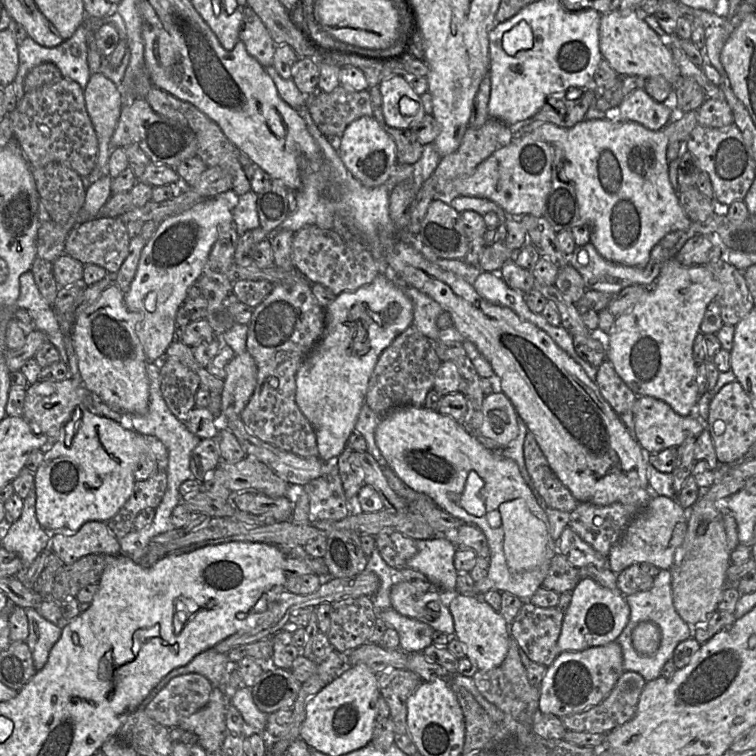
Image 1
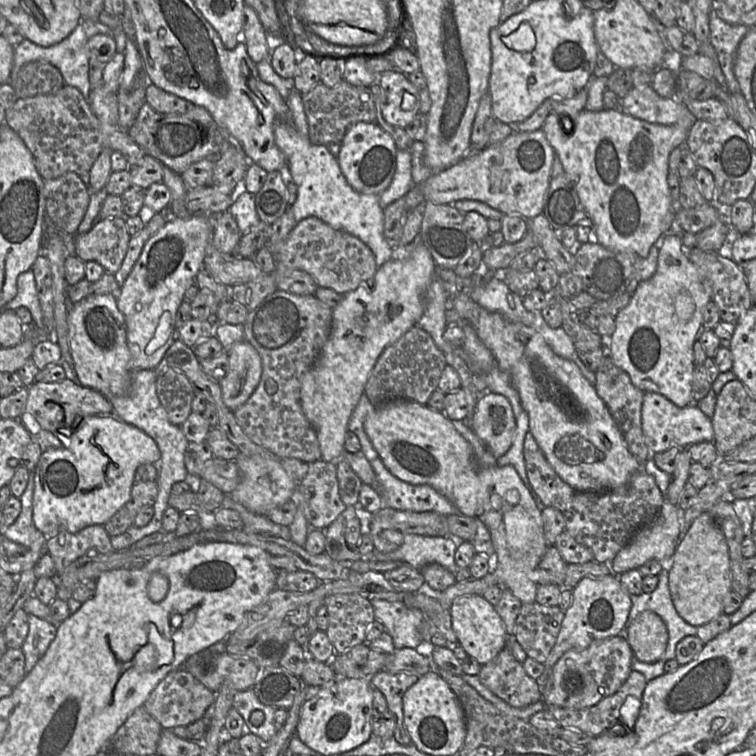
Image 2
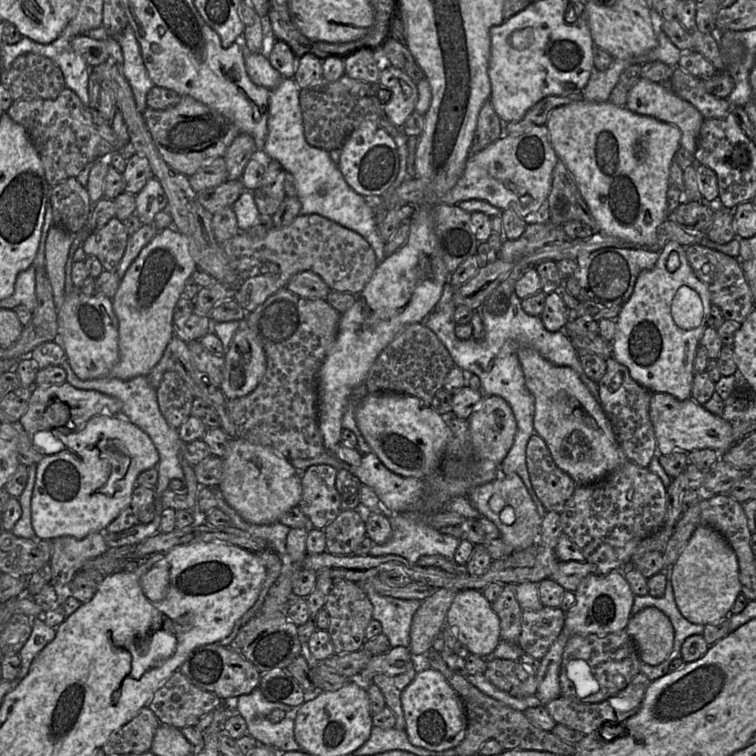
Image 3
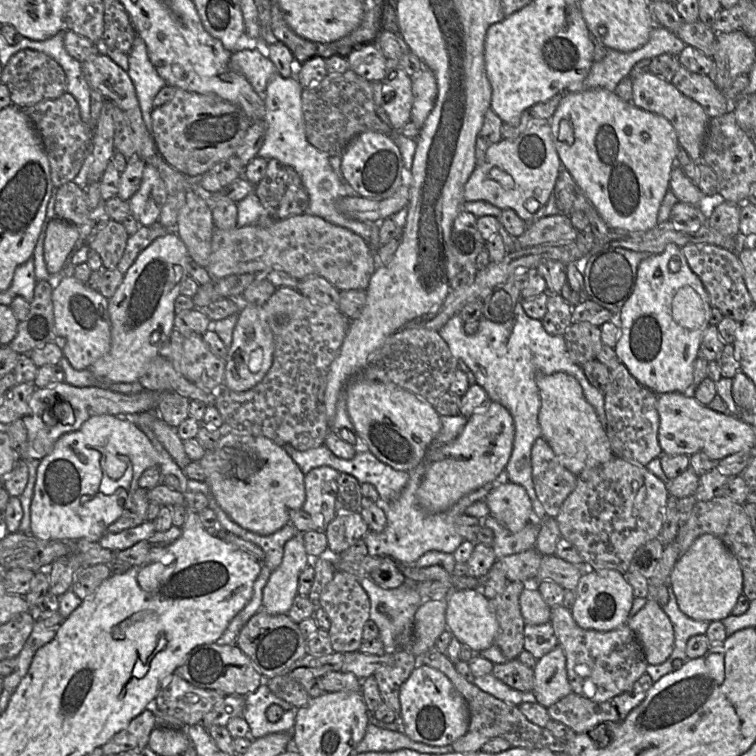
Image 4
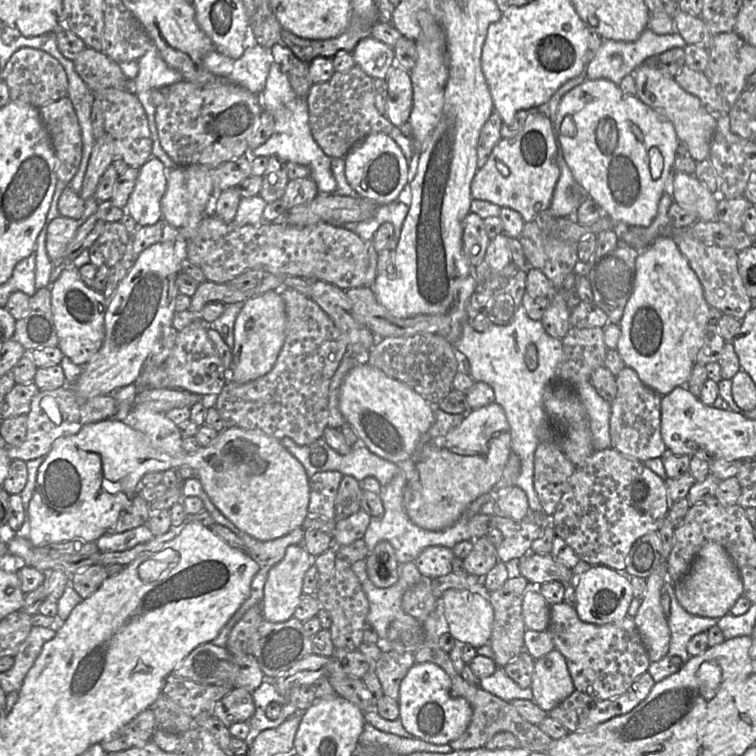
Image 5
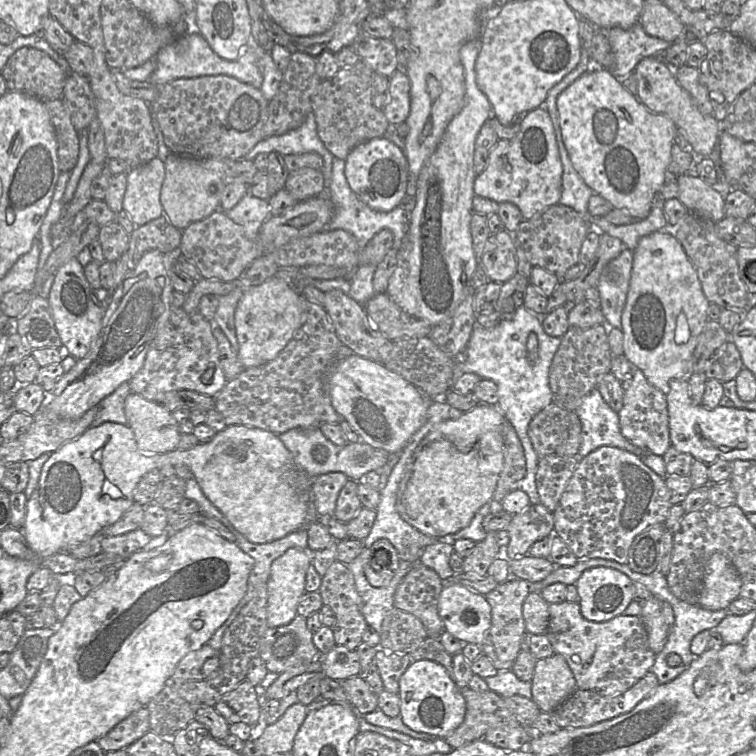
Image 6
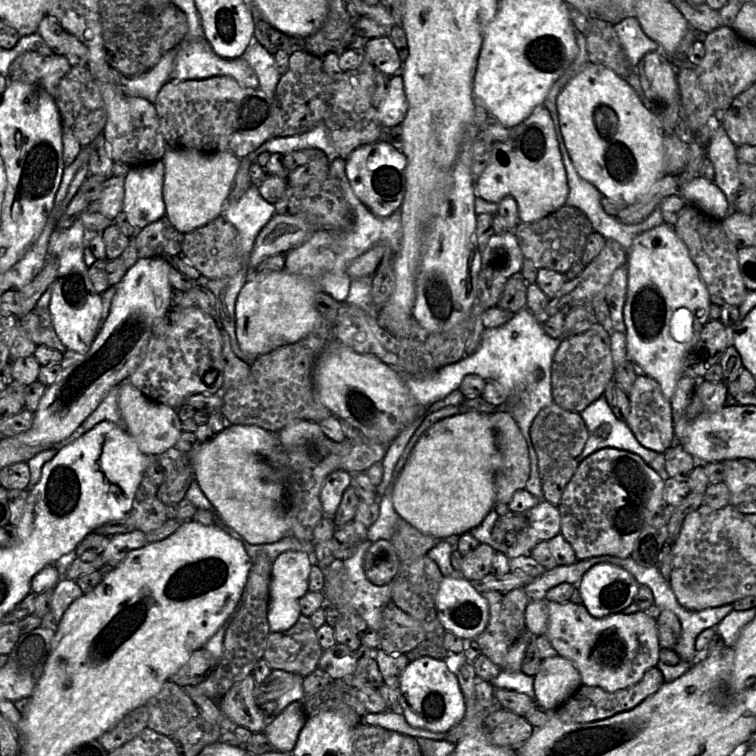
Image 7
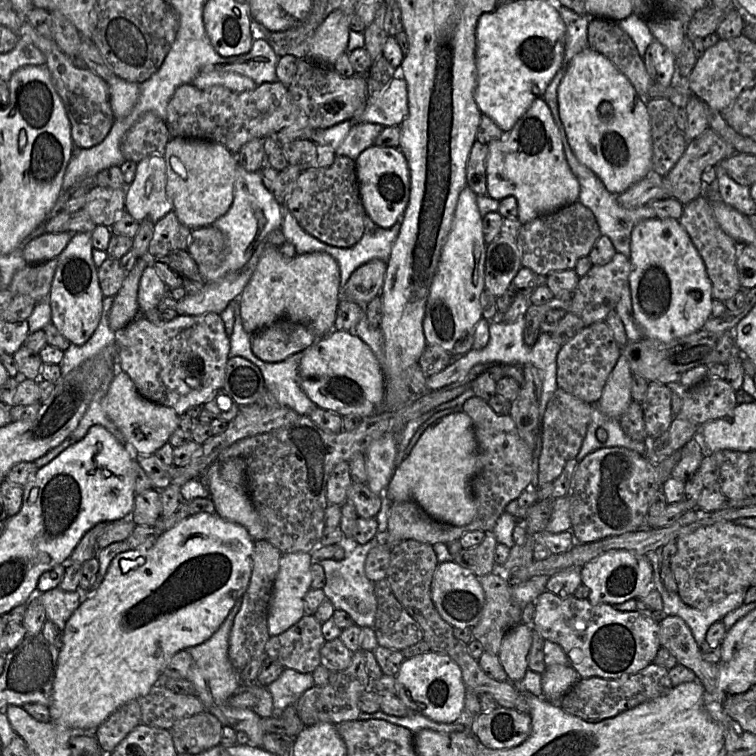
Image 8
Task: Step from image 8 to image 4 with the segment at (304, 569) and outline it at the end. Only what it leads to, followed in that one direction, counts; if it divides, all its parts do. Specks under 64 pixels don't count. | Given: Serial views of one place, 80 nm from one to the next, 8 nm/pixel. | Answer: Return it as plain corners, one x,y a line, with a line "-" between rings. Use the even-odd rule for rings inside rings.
298,532
285,543
282,562
263,589
261,610
271,615
287,614
298,595
300,574
312,562
304,546
303,533

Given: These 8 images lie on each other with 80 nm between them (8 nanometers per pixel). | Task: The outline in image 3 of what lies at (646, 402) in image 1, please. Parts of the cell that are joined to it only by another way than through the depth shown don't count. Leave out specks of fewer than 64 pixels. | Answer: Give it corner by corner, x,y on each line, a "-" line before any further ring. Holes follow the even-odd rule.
653,393
649,417
654,428
657,451
661,455
670,454
675,450
688,453
705,448
722,454
736,443
730,423
721,416
710,413
692,398
680,401
666,393

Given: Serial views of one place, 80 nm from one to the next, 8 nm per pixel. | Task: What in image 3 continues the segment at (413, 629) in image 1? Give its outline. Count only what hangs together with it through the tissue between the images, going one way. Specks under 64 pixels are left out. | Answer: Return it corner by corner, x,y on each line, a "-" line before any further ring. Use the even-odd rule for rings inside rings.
375,591
366,594
373,605
373,619
380,622
391,647
409,647
412,618
422,601
382,596

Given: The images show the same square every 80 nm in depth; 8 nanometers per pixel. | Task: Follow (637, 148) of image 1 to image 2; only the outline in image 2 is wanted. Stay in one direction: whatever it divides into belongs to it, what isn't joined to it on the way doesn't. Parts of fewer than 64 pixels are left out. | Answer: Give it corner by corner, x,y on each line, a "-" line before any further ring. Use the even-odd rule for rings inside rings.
584,109
572,120
550,114
541,129
565,173
574,182
580,203
593,224
592,240
609,250
635,253
645,258
651,247
673,230
677,206
672,202
667,183
669,155
675,148
684,146
690,129
677,124
648,123
620,109
599,112

